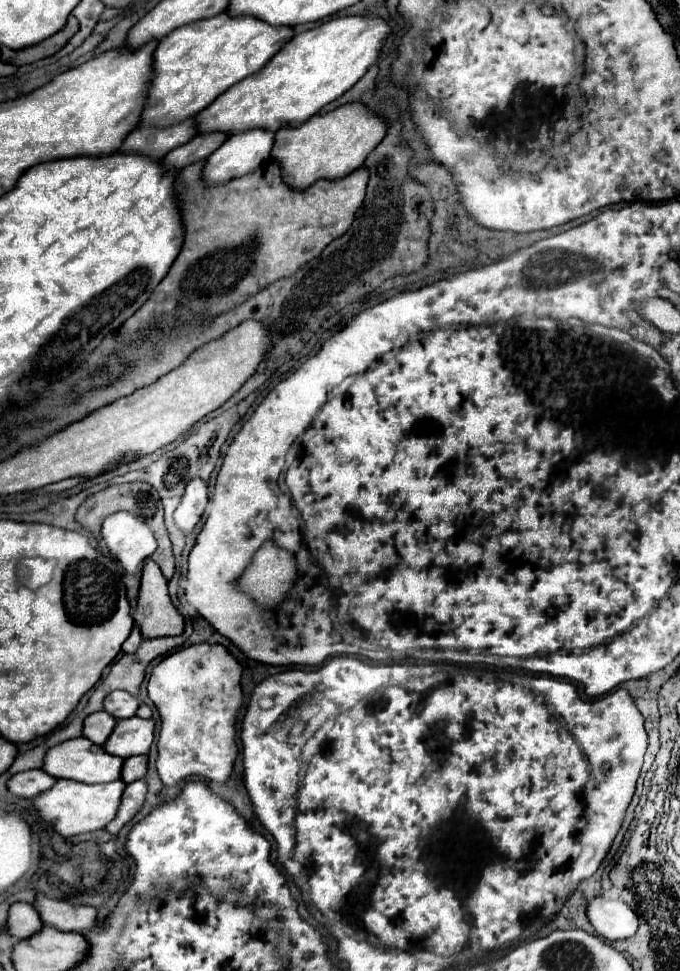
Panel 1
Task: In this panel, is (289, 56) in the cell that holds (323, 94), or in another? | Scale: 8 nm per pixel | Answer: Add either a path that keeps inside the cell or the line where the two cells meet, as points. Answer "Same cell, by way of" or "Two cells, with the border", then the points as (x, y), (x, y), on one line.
Same cell, by way of (311, 98)

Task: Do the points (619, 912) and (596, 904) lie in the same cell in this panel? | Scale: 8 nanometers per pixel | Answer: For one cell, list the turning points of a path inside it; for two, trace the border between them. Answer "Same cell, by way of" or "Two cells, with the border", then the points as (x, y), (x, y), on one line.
Same cell, by way of (607, 917)

